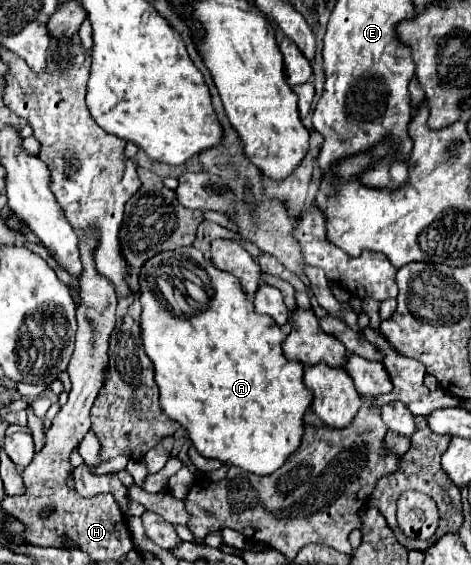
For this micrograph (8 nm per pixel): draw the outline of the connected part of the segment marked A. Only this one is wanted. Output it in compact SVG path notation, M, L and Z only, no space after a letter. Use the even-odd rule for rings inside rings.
M182 246L182 248L176 248L176 250L160 252L160 254L152 256L150 260L146 260L146 264L140 268L138 284L140 284L140 302L142 302L142 318L140 318L142 344L144 344L144 350L146 350L148 358L154 364L154 380L160 388L160 406L168 414L168 418L180 422L188 430L188 436L190 436L194 448L204 458L214 458L214 460L220 460L224 464L240 466L242 470L248 470L252 474L270 474L270 472L278 470L284 464L284 458L288 458L298 448L298 442L304 434L302 416L310 408L310 390L306 390L306 386L302 382L305 366L300 362L288 361L284 358L282 342L286 340L286 334L280 330L280 326L272 318L256 314L252 302L246 296L246 292L242 292L242 284L238 282L238 278L234 278L234 274L218 270L194 246ZM184 280L196 284L198 288L202 288L204 296L188 296Z

